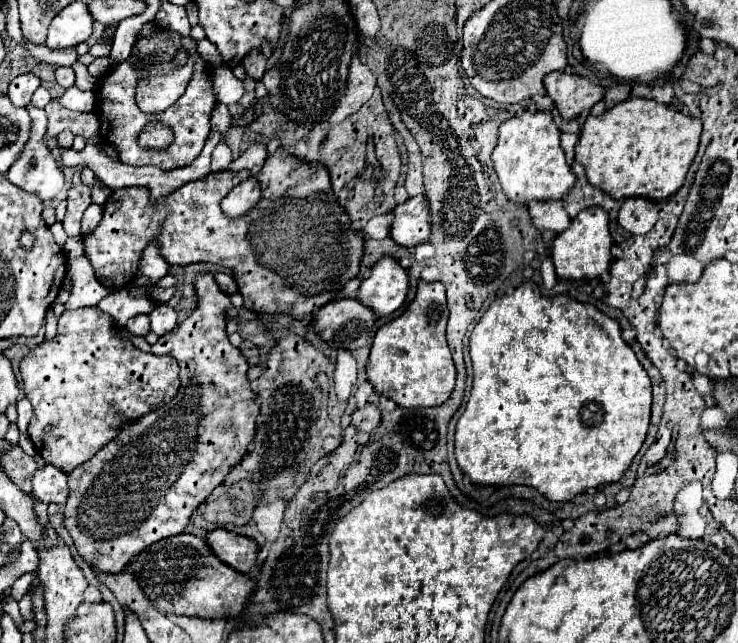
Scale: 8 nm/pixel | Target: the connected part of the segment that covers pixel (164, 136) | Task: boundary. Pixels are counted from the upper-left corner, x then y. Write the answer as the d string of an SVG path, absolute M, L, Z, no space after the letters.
M148 122L146 130L138 134L138 144L146 150L164 150L170 142L174 142L174 134L170 126L162 126L162 122Z

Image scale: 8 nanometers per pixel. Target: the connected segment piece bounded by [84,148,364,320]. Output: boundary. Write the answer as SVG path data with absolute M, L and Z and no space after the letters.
M278 148L274 154L268 156L264 168L256 174L256 180L262 190L262 198L258 200L258 204L240 218L224 216L220 208L222 198L234 186L238 186L248 178L250 178L248 170L210 172L206 178L180 186L156 206L150 206L150 190L144 186L114 190L106 200L106 210L100 226L96 228L94 234L84 238L86 258L92 262L98 282L110 290L120 290L128 286L134 280L144 248L156 240L160 254L168 264L186 266L196 262L210 262L210 264L220 264L224 268L230 268L240 286L240 294L244 296L246 310L264 312L264 314L274 314L274 312L292 314L292 318L302 320L304 316L312 314L320 306L334 300L334 296L342 290L342 284L360 272L360 262L364 256L364 236L352 228L350 216L334 198L330 172L326 170L326 166L308 164L288 154L284 148Z

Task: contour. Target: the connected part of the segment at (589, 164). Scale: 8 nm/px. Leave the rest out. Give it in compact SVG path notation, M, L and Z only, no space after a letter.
M630 96L600 116L592 116L592 114L588 116L582 126L580 140L574 148L574 152L576 152L576 160L586 170L588 182L592 186L600 188L602 192L610 194L612 198L622 200L622 198L630 198L630 196L642 196L648 200L664 200L664 198L672 196L684 184L686 172L698 152L700 134L702 134L700 118L686 116L680 110L676 110L674 106L664 106L656 100Z

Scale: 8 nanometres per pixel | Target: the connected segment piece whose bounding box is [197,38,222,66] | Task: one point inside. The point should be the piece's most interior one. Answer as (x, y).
(207, 50)

